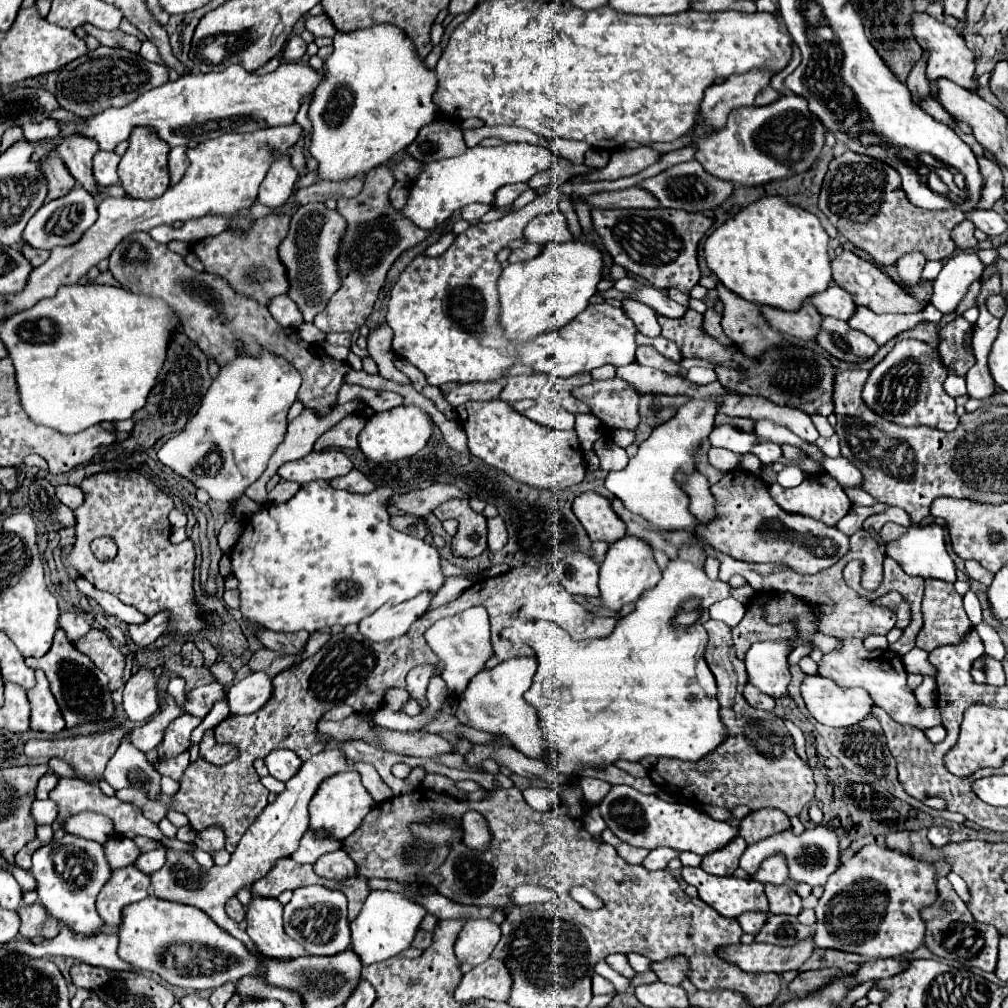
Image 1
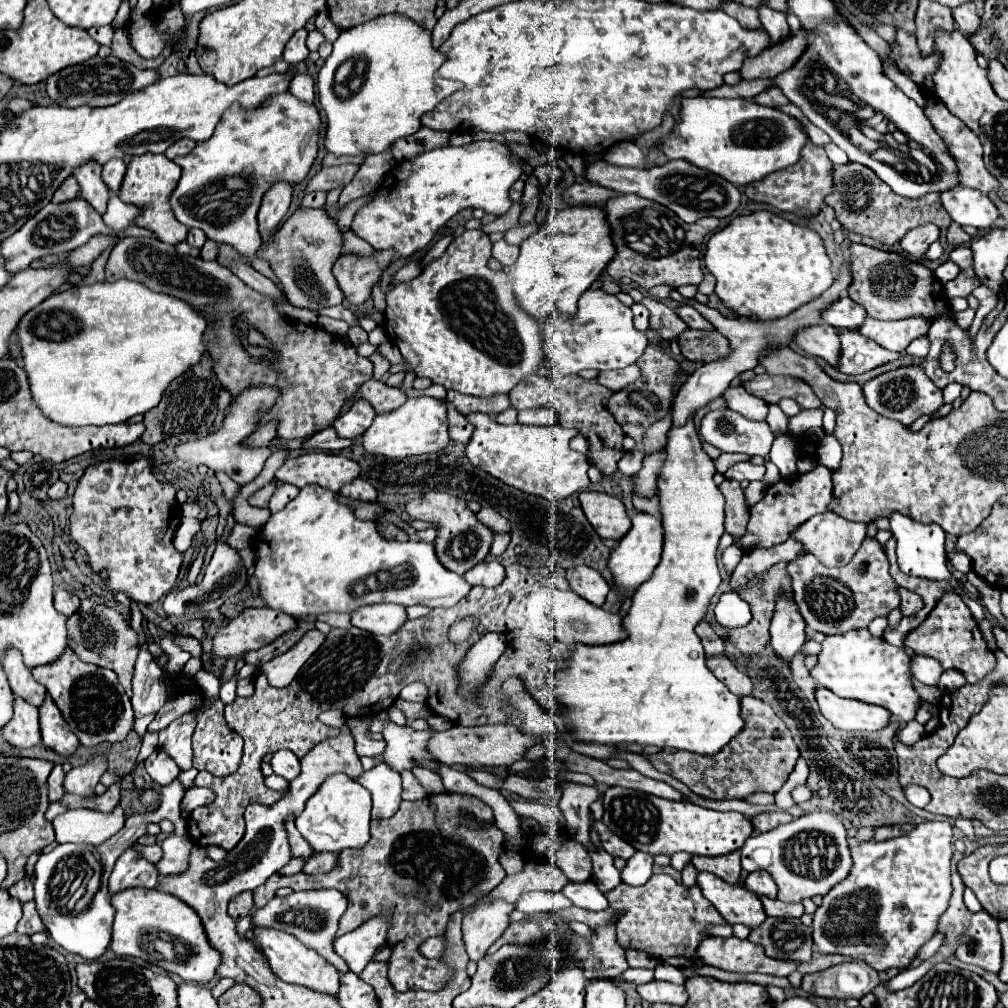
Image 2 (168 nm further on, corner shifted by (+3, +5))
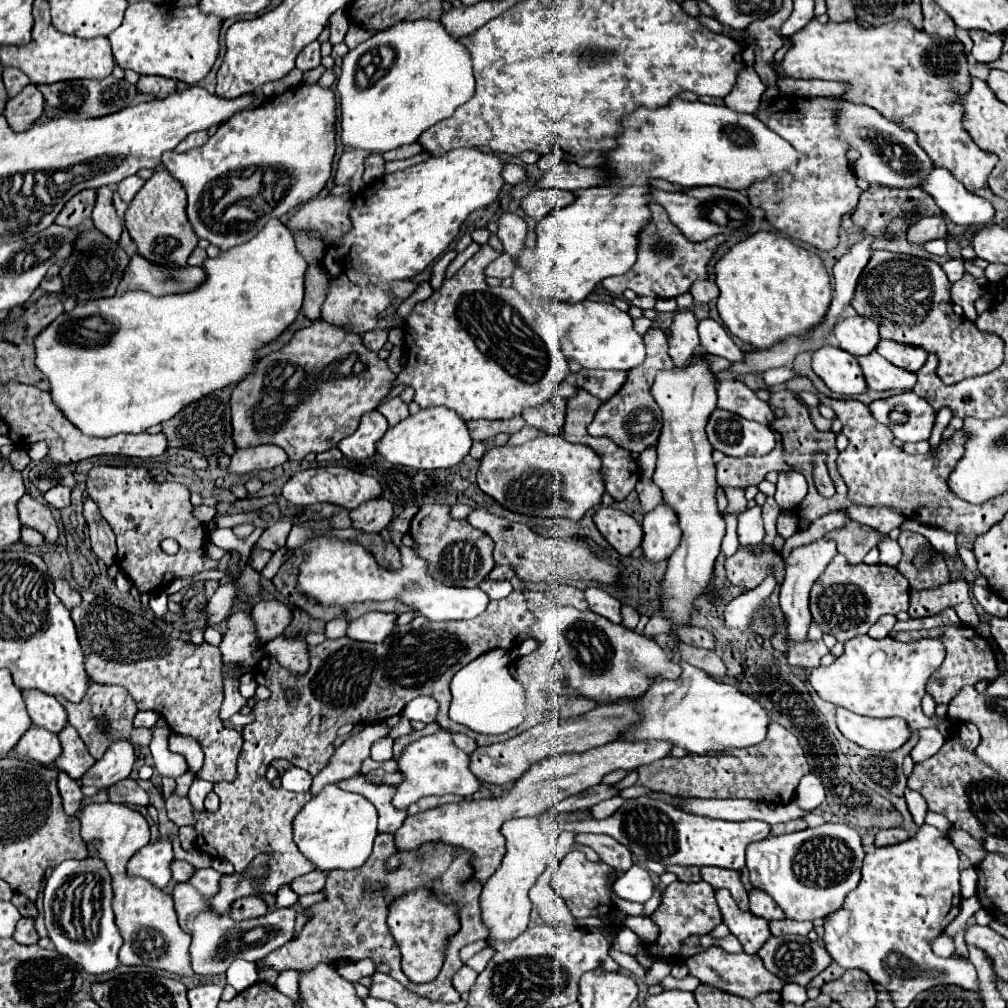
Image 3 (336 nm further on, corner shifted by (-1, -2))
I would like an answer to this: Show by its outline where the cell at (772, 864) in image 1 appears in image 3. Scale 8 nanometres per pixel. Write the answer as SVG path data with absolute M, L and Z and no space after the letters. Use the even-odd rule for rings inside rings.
M755 887L749 893L749 911L757 917L763 917L767 921L771 919L783 919L785 913L781 911L781 907L777 907L777 903L773 903L771 895L765 895L763 891L757 891Z

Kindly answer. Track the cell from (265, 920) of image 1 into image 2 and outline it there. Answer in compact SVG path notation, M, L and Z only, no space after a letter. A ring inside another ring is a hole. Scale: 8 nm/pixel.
M261 928L261 932L253 932L253 934L255 934L255 940L261 942L273 974L277 974L283 982L299 984L299 986L311 988L311 990L321 992L321 994L337 996L341 974L321 954L317 954L315 948L301 944L295 936L289 936L287 932L281 932L281 930L267 930L267 928L263 930Z

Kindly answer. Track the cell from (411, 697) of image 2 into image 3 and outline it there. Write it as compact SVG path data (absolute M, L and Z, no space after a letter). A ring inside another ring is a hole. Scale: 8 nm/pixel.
M417 697L413 699L411 703L407 703L403 715L407 719L415 719L415 721L423 721L423 723L433 723L435 721L435 715L437 715L437 709L439 705L435 703L435 699L429 699L429 697Z

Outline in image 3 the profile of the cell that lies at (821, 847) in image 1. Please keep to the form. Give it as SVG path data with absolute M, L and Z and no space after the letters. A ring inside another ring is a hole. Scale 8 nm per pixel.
M823 823L815 829L803 829L789 835L767 837L747 847L747 869L753 887L767 891L795 921L813 921L827 917L843 905L843 899L861 879L863 847L859 833L843 823Z

